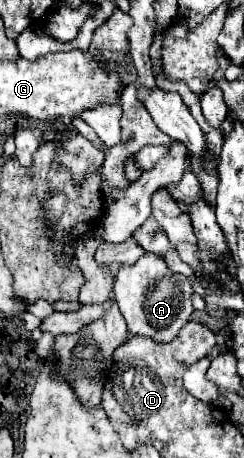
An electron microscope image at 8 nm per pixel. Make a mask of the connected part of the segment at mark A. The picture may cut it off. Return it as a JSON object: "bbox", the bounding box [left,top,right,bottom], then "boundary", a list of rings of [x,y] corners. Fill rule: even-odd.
{"bbox":[115,254,193,344],"boundary":[[[145,254],[133,266],[119,266],[115,278],[115,298],[127,322],[129,334],[151,338],[157,344],[171,342],[191,320],[191,294],[193,290],[189,286],[189,280],[181,274],[171,272],[165,260],[155,254]]]}

